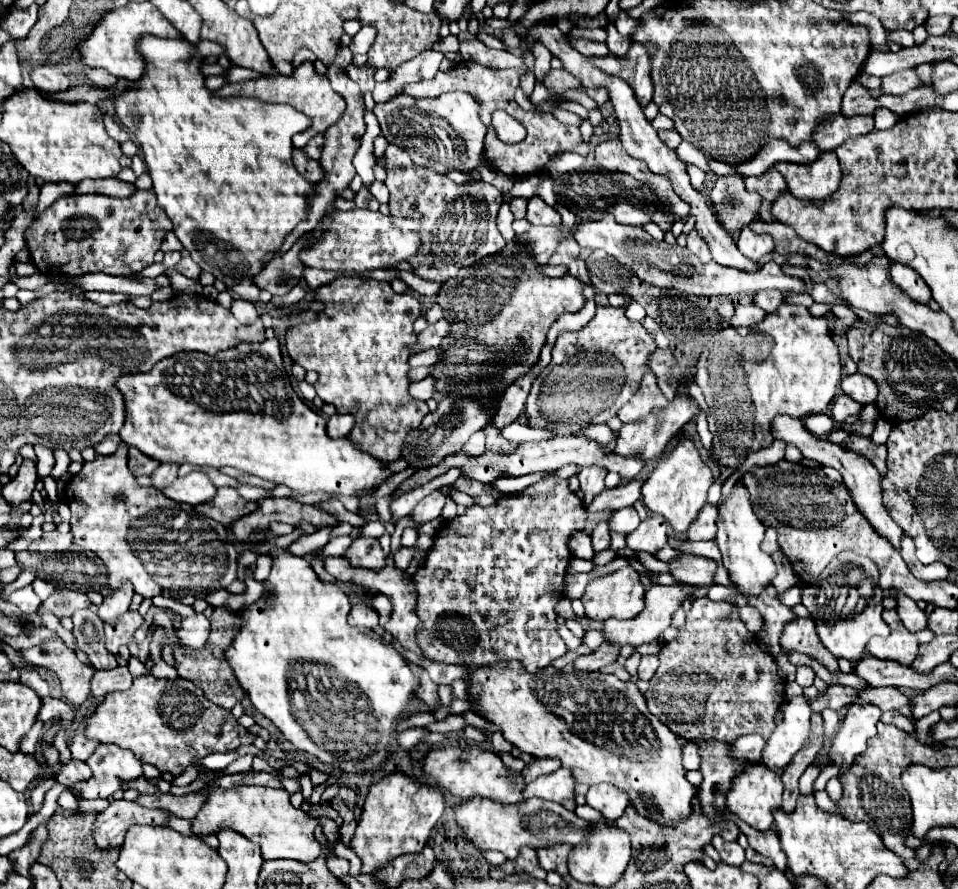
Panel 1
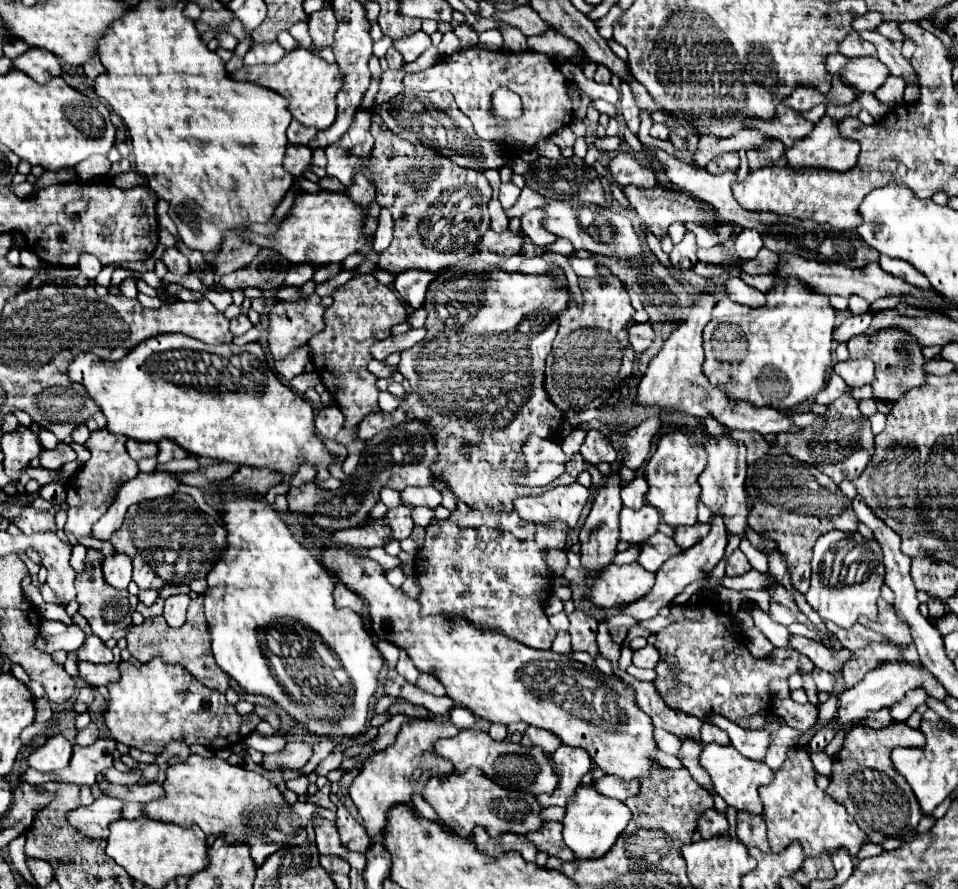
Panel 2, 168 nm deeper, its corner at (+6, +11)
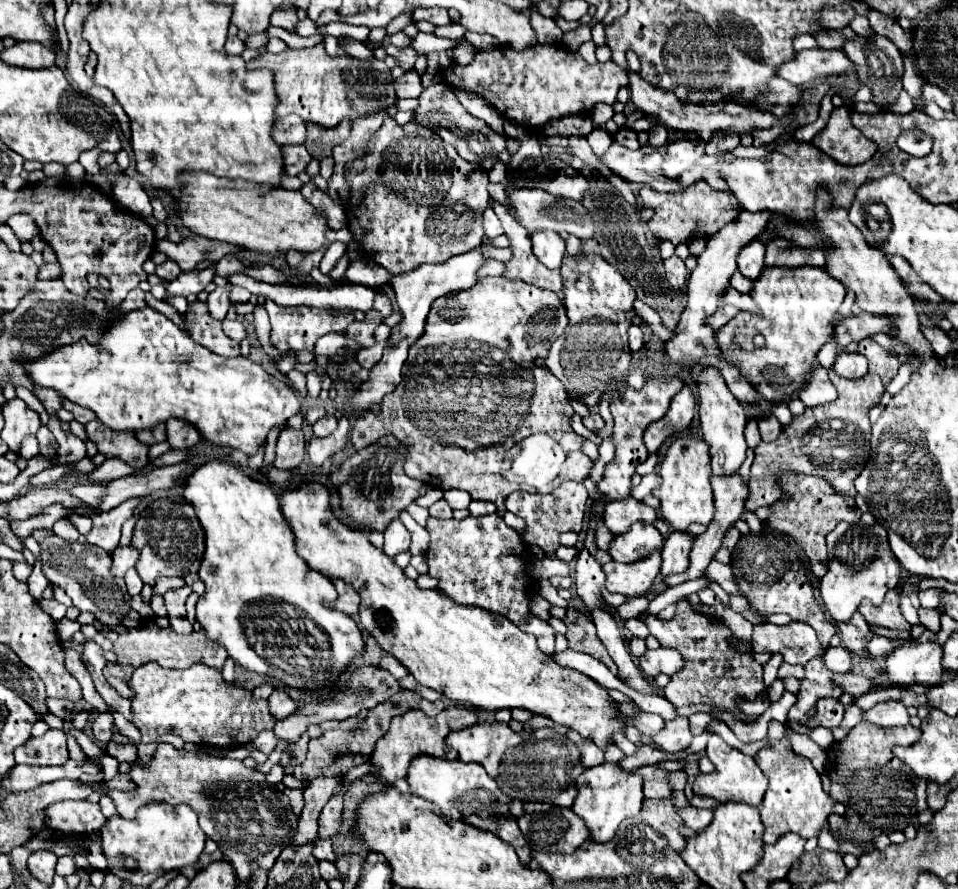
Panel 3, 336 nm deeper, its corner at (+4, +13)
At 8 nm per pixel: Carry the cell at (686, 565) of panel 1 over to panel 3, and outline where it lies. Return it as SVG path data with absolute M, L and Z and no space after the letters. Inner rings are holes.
M637 523L629 529L629 533L623 533L621 537L613 539L609 553L619 563L637 563L649 553L661 551L663 543L663 535L653 525Z

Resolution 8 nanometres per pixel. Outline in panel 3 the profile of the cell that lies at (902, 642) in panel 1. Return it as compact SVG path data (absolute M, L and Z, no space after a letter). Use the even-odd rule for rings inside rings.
M895 589L885 595L885 601L879 607L873 607L869 605L869 601L863 601L859 605L859 611L869 625L877 625L893 631L911 631L911 625L903 619L899 611L899 597Z

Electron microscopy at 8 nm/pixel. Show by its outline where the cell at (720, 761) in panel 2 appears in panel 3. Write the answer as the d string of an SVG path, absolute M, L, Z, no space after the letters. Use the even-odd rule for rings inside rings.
M711 735L707 749L705 749L705 755L715 765L715 771L695 777L695 783L693 783L695 793L715 797L721 803L735 801L735 803L747 803L747 805L753 805L753 807L761 805L763 793L767 789L767 777L763 775L763 771L759 769L759 765L755 763L753 757L729 747L719 735Z

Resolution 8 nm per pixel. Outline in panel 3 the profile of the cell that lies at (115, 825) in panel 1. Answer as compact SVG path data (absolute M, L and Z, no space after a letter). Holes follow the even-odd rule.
M61 801L49 805L45 811L45 819L51 827L63 833L99 833L107 819L101 813L99 803L91 801Z

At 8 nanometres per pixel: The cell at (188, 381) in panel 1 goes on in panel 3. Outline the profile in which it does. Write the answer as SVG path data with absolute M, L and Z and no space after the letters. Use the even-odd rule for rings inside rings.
M151 307L125 315L125 321L121 321L121 325L113 325L99 345L91 345L87 341L65 345L47 357L25 361L25 367L37 385L57 389L69 401L93 409L113 431L151 431L169 417L177 417L193 425L213 445L239 449L247 455L255 455L261 447L265 447L267 433L273 427L281 427L289 421L289 417L301 413L301 403L295 391L287 383L271 377L259 363L241 355L227 359L197 345L171 319Z

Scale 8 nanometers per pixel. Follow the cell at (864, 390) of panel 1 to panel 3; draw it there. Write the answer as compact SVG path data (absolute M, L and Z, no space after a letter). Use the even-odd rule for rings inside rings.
M841 353L833 369L845 379L859 379L867 375L867 357L861 357L859 353Z

